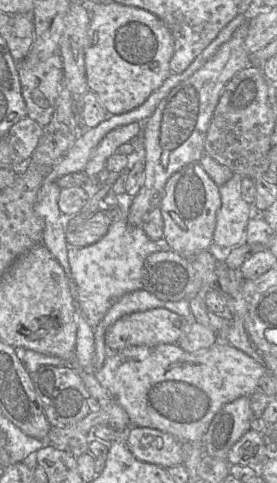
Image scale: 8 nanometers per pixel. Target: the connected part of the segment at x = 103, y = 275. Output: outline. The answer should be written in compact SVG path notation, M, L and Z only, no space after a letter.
M125 217L115 220L99 241L85 247L68 248L68 261L78 290L81 310L93 329L123 295L143 288L145 259L159 251L162 243L152 241L142 226L130 225Z

